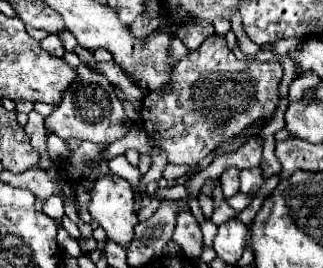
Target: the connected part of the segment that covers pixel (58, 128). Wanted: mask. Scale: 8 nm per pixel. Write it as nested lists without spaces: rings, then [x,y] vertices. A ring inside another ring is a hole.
[[[80,64],[76,70],[78,70],[76,82],[64,94],[62,104],[54,108],[52,116],[44,120],[44,126],[56,136],[60,136],[62,140],[74,138],[74,140],[88,140],[94,144],[108,146],[124,138],[134,126],[134,122],[124,114],[124,108],[116,98],[116,94],[112,92],[110,82],[102,74],[96,74],[90,68],[86,68],[84,64]]]

